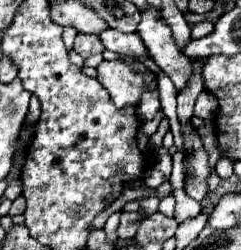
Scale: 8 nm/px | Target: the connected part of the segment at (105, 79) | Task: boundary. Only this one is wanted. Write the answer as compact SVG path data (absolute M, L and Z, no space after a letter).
M102 61L96 67L98 81L110 93L116 107L138 105L144 85L156 87L156 77L150 73L136 73L124 61Z

